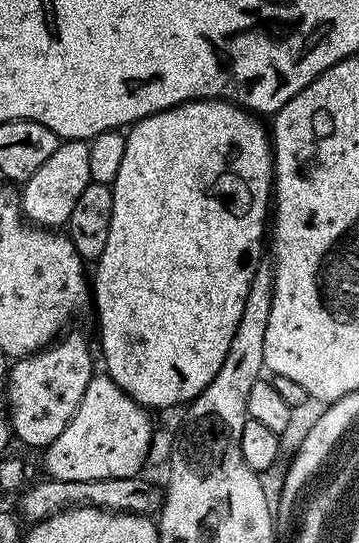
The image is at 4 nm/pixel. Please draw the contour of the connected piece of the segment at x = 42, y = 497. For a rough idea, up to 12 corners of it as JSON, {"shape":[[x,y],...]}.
{"shape":[[141,475],[42,478],[20,492],[26,524],[68,507],[156,516],[162,484]]}

